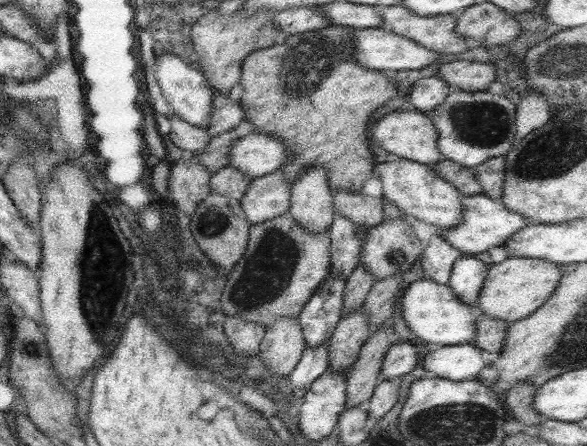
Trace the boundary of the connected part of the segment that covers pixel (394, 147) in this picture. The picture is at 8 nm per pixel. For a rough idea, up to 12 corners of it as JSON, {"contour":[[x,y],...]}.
{"contour":[[408,107],[367,131],[387,153],[422,164],[441,159],[429,114]]}

